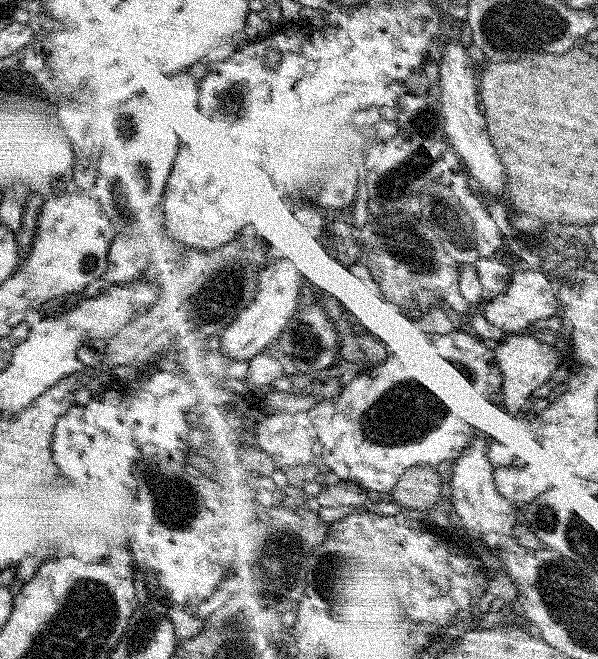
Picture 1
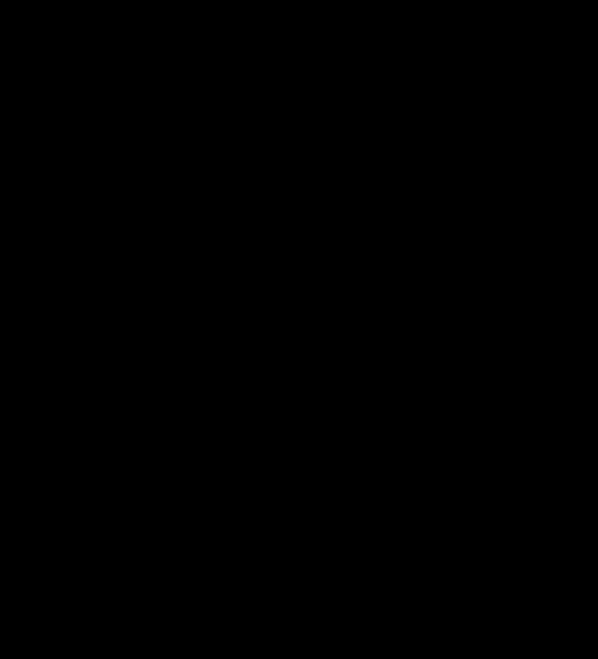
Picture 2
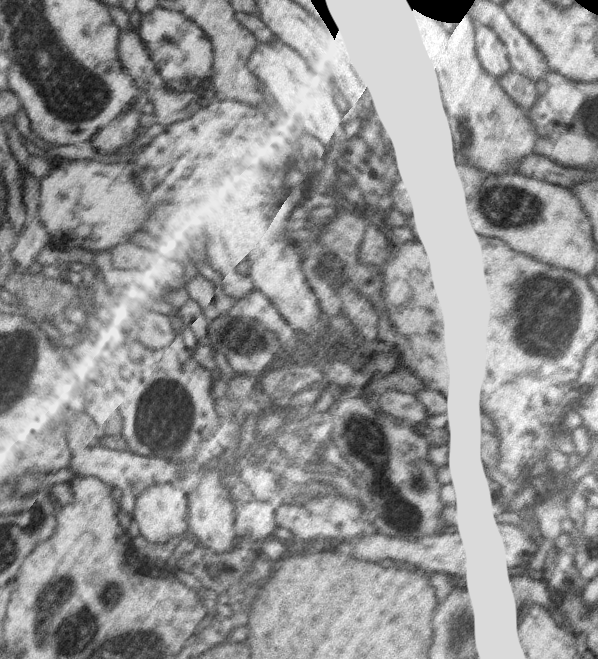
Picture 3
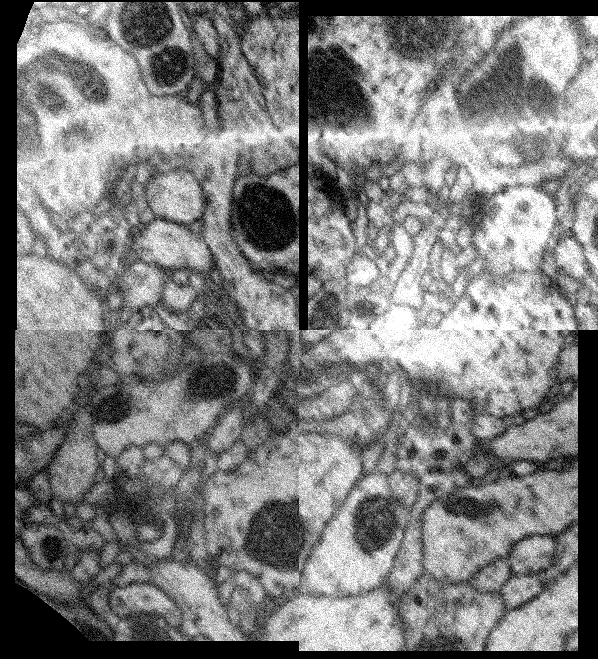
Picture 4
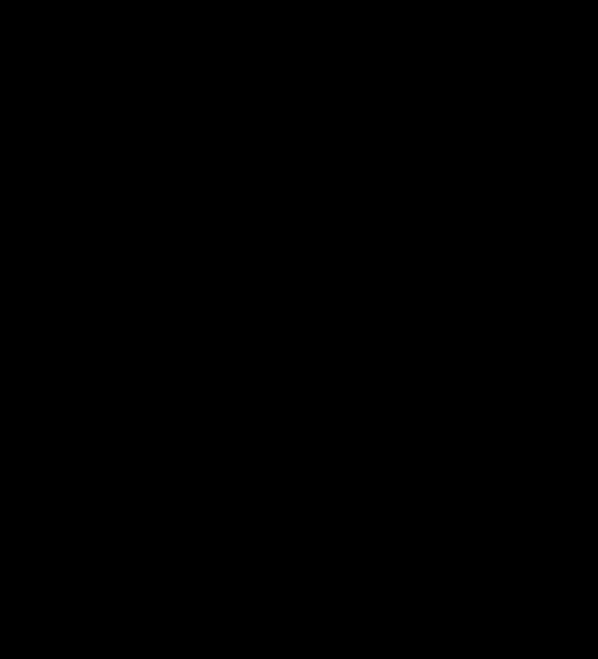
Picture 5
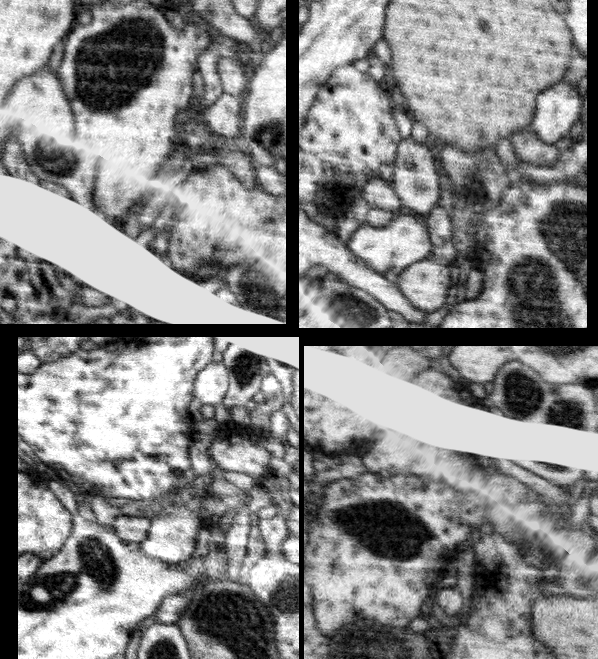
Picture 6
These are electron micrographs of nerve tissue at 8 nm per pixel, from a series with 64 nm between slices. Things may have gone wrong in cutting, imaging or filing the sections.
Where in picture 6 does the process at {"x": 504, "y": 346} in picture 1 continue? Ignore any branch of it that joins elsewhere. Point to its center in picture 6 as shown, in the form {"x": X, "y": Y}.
{"x": 425, "y": 285}

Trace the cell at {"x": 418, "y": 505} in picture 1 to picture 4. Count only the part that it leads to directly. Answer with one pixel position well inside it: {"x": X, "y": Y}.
{"x": 269, "y": 152}

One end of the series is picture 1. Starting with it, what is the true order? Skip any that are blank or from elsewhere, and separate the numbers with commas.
1, 3, 4, 6

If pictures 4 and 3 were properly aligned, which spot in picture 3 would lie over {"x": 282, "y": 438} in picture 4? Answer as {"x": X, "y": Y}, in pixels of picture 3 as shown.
{"x": 406, "y": 351}

